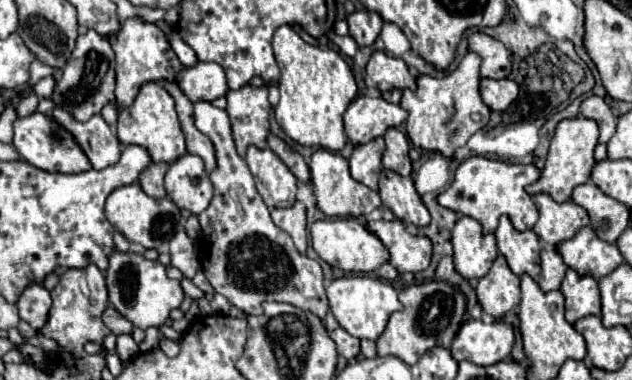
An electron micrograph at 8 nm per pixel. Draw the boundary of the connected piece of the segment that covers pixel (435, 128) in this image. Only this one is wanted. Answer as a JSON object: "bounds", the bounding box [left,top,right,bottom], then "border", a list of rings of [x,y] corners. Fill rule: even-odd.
{"bounds":[400,52,490,158],"border":[[[468,52],[456,70],[446,74],[442,80],[432,76],[418,76],[418,88],[406,88],[400,100],[400,106],[408,112],[406,120],[406,134],[416,148],[440,152],[446,158],[454,156],[456,148],[466,146],[468,138],[482,130],[490,120],[490,108],[482,102],[478,84],[480,84],[480,56],[476,52]],[[472,114],[482,114],[482,120],[476,122]]]}

